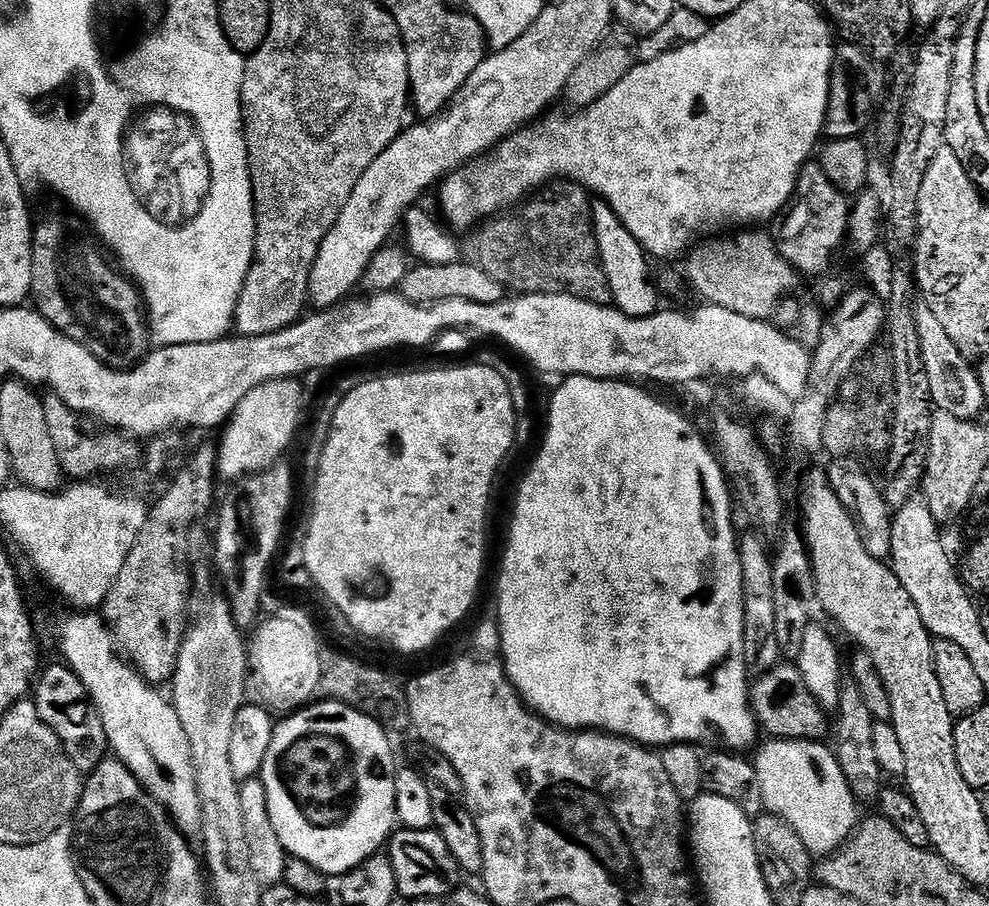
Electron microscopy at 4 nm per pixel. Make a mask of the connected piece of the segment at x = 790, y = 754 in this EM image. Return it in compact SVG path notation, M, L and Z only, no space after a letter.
M772 738L768 740L769 744L765 746L760 752L760 757L755 757L754 763L756 769L758 770L758 778L762 782L762 798L764 799L764 807L767 809L771 815L781 816L786 822L790 822L790 826L794 826L794 830L798 834L798 838L802 838L802 842L808 851L812 853L813 857L816 858L827 858L832 855L832 853L837 852L842 845L848 840L848 837L852 835L853 832L857 831L858 821L861 819L862 813L856 809L856 804L858 805L858 797L855 792L853 792L852 787L848 784L848 779L846 774L842 770L842 766L836 760L836 753L831 747L828 748L826 743L821 742L819 739L777 739Z

